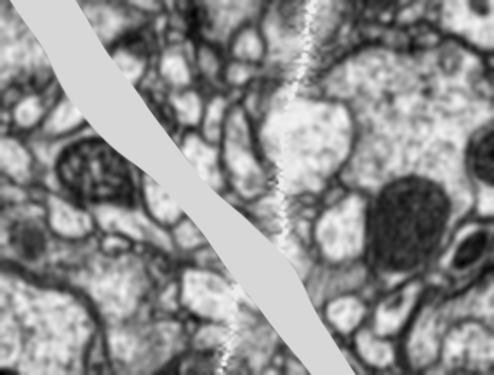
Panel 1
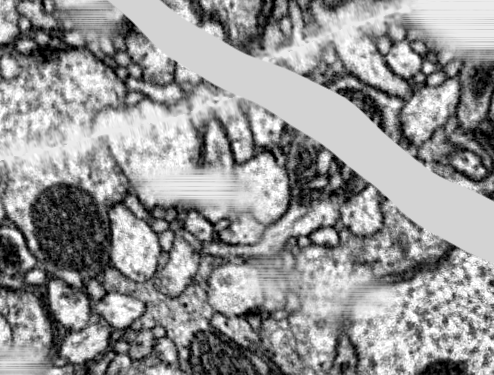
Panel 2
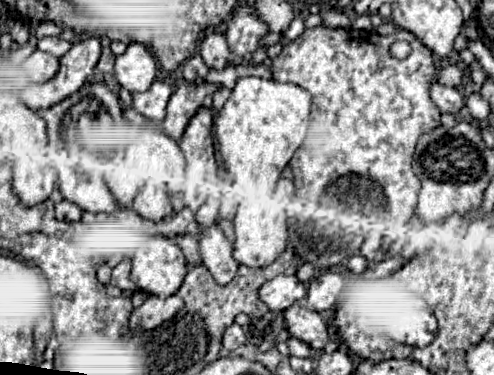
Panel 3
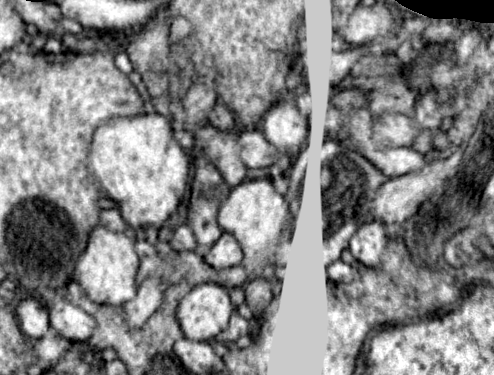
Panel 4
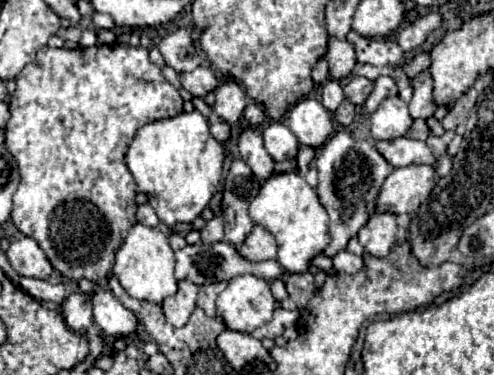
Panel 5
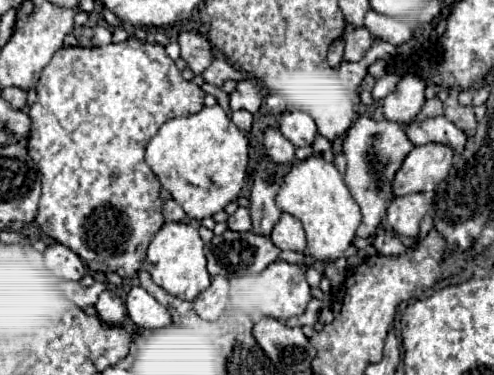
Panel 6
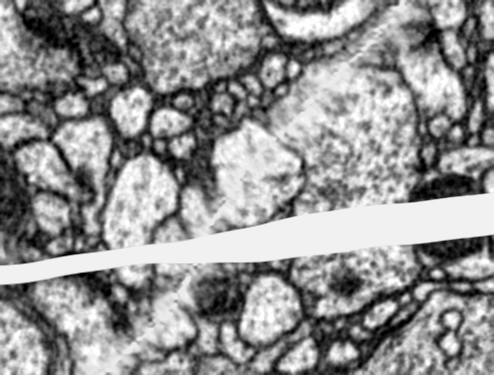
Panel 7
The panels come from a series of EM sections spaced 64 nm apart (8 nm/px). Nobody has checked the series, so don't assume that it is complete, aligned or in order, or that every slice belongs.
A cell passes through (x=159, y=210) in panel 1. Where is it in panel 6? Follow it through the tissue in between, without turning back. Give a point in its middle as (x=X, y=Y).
(x=315, y=192)

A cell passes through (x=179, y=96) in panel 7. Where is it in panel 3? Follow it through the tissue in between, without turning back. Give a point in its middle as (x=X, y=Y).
(x=192, y=73)

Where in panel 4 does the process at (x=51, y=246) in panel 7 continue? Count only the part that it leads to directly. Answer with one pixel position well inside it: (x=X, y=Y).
(x=340, y=272)

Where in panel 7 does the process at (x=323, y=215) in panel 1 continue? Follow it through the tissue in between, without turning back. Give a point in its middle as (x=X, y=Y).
(x=272, y=307)

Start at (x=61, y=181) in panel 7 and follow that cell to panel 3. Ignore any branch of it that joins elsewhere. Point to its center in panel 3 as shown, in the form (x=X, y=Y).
(x=25, y=138)

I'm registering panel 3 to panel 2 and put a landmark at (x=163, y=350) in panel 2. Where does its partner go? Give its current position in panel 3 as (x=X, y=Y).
(x=233, y=338)

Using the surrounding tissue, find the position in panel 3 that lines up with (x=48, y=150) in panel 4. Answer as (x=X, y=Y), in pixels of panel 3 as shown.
(x=351, y=125)

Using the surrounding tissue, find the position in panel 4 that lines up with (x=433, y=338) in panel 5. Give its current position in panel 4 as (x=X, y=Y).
(x=440, y=351)

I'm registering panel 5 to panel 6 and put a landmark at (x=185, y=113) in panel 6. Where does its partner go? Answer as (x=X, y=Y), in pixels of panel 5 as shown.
(x=164, y=120)

